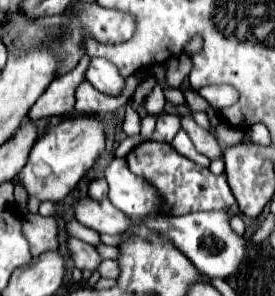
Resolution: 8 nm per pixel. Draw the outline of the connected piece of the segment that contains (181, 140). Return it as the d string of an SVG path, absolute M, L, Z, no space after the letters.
M180 130L180 132L176 134L176 138L172 140L172 146L174 146L182 156L186 156L186 158L190 158L190 160L198 162L200 166L208 166L208 164L210 164L210 160L208 160L206 156L202 156L200 152L196 152L196 148L194 148L192 140L188 138L188 134L186 134L184 130Z

